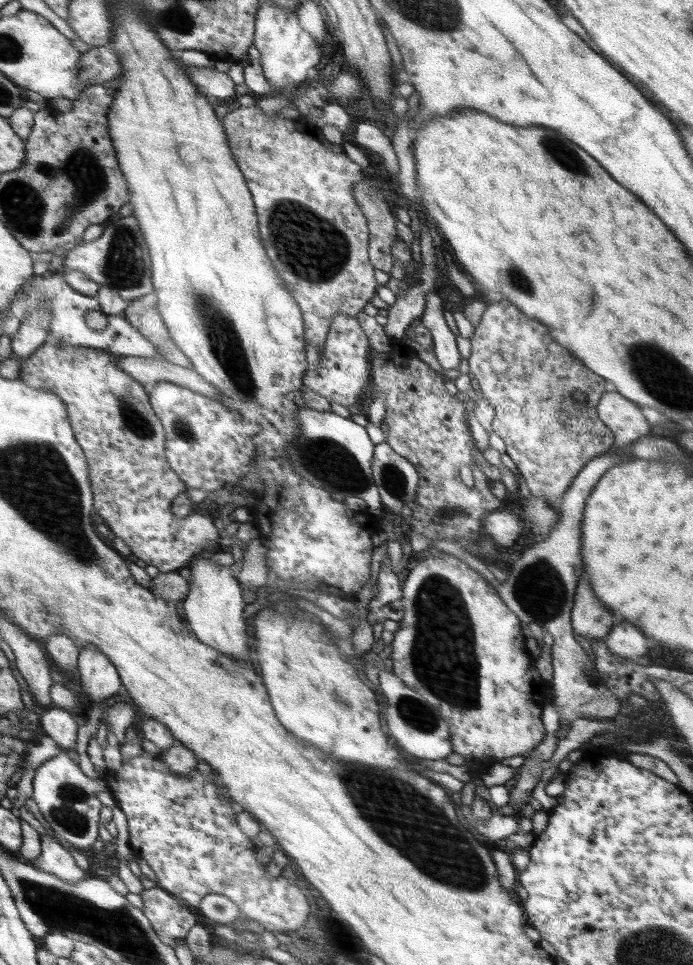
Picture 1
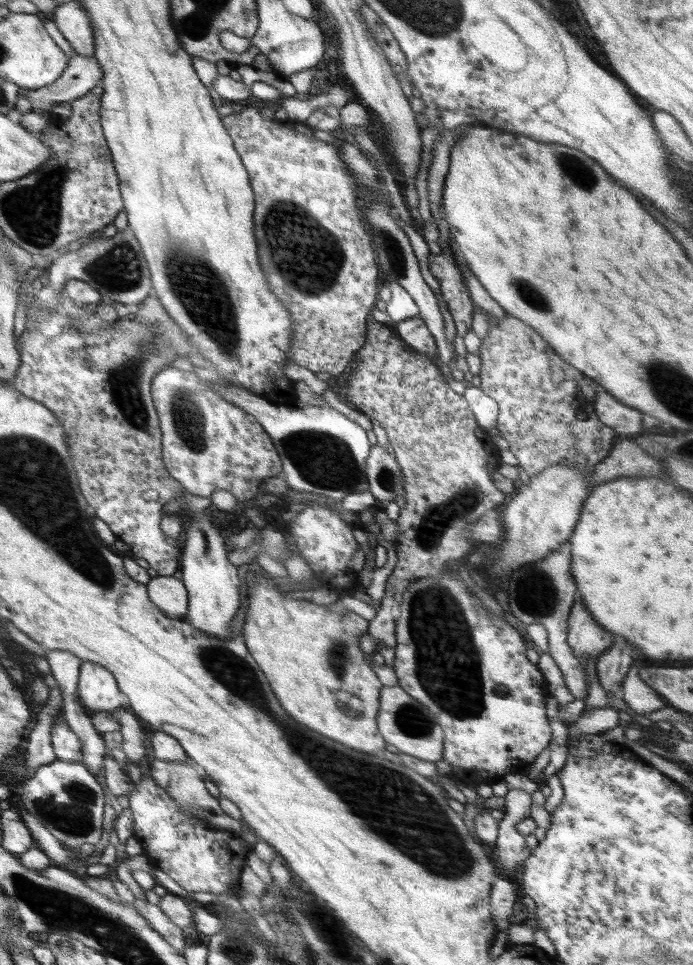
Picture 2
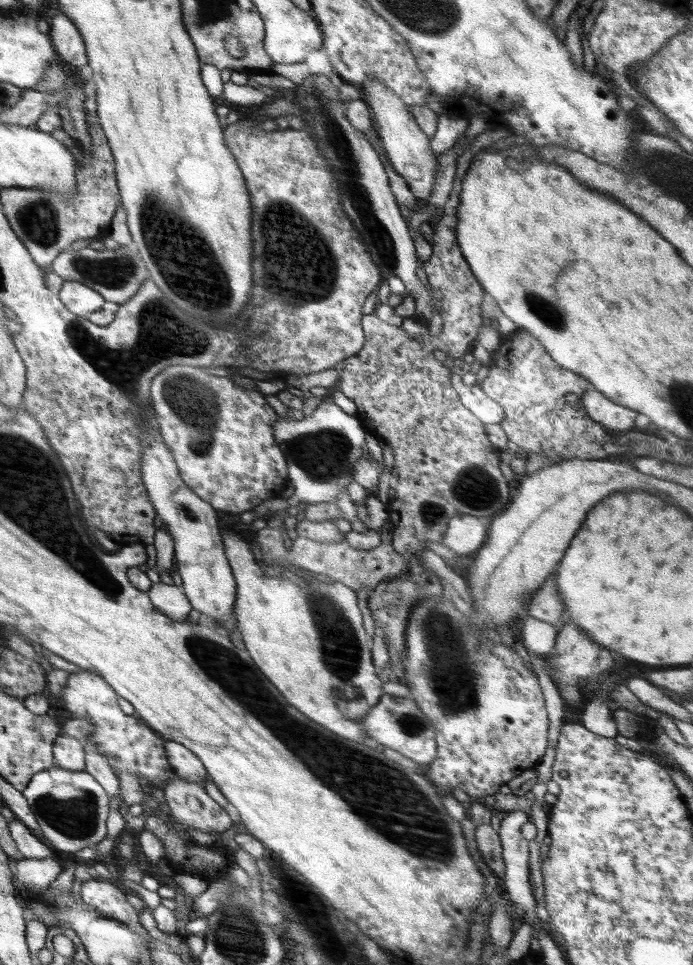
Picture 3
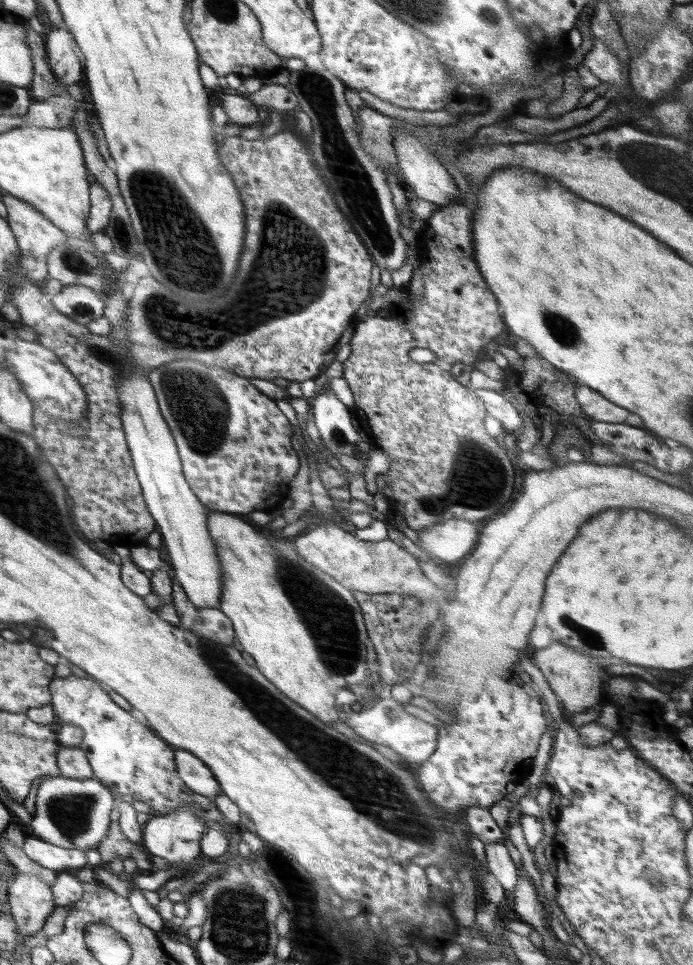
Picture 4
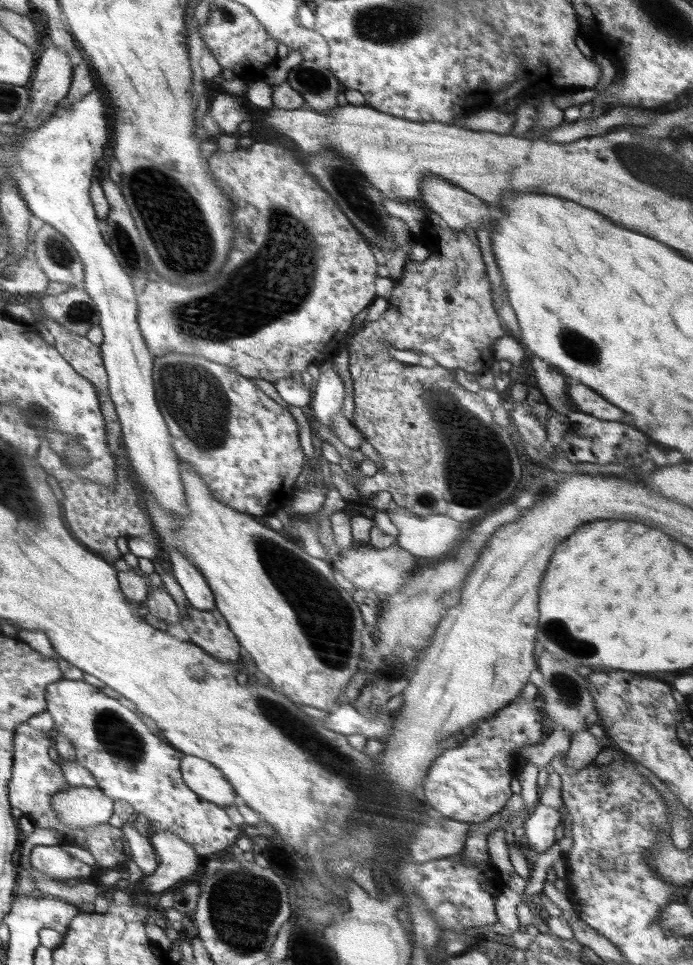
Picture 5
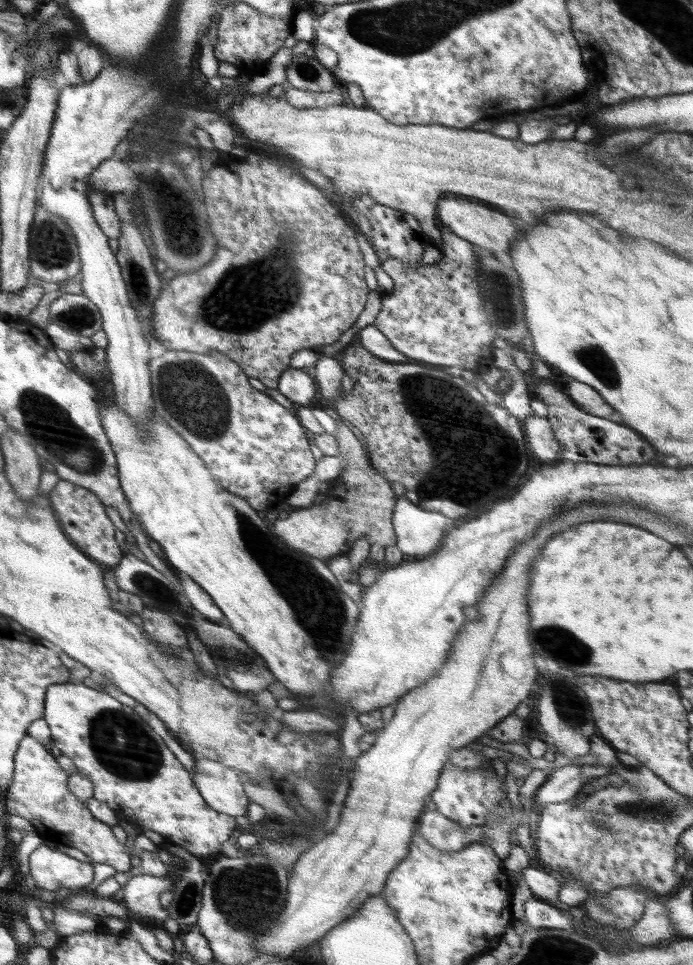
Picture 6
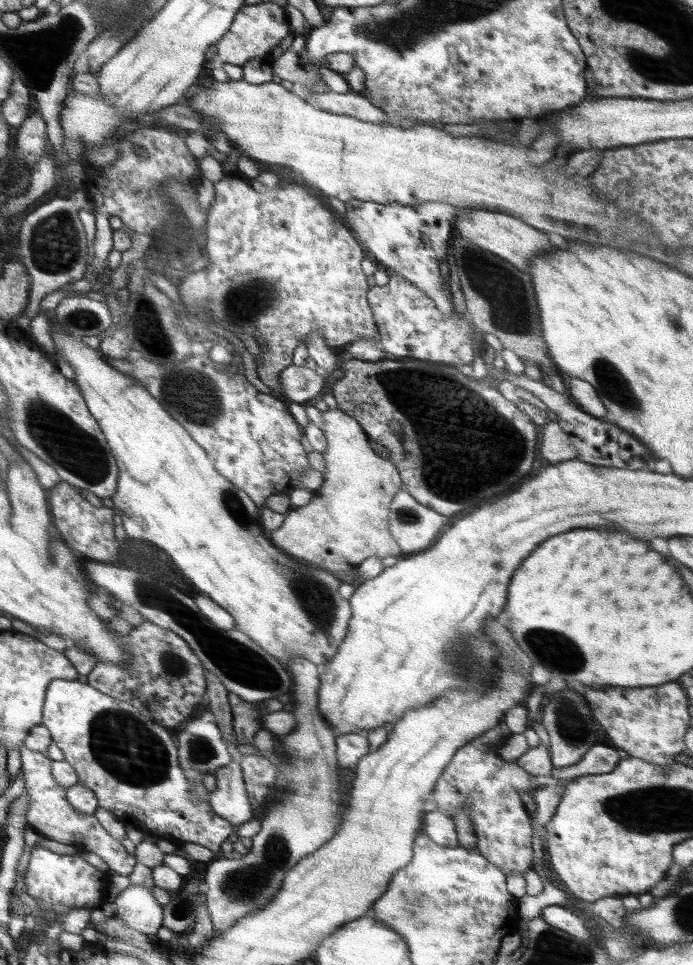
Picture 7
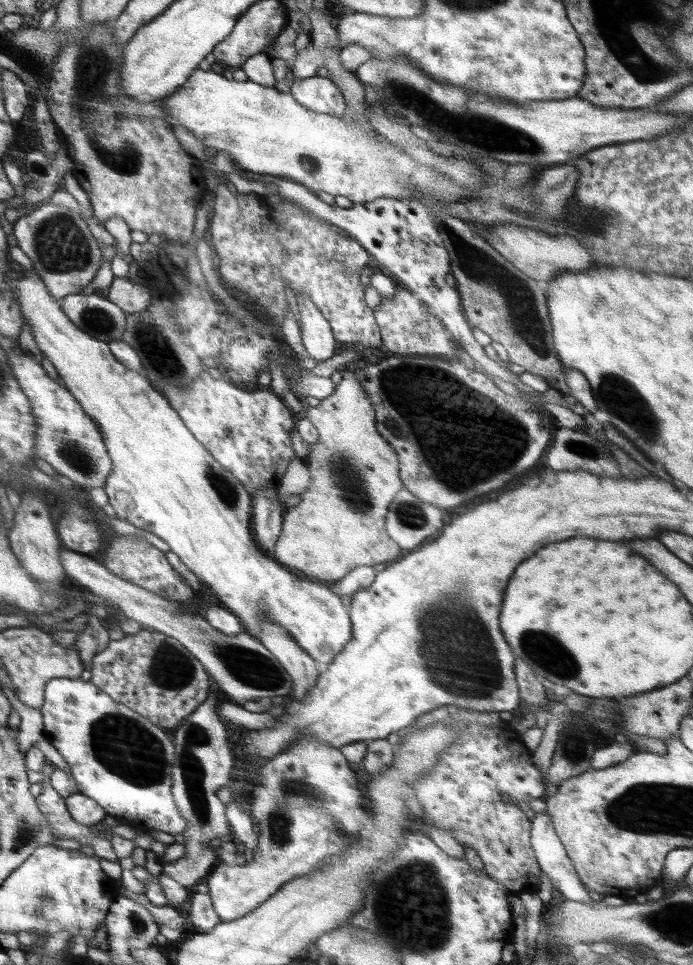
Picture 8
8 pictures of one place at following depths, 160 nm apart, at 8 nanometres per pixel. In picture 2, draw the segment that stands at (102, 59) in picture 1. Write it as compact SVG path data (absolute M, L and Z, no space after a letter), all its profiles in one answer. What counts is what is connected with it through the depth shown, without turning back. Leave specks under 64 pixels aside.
M76 55L72 57L70 66L60 79L48 87L28 89L24 97L30 101L32 108L50 111L51 107L58 103L72 103L84 96L100 84L102 75L103 70L93 56Z

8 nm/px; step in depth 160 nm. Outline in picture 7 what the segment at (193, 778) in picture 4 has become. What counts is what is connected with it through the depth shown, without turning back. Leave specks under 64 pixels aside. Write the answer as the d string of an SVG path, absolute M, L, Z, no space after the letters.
M232 760L230 766L215 770L216 790L209 792L208 803L218 816L229 820L236 827L252 819L253 806L250 804L243 770Z

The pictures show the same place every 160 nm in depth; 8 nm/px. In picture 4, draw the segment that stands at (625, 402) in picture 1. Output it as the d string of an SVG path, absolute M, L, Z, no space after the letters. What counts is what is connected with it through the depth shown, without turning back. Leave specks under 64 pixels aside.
M578 386L575 397L588 419L607 423L624 423L631 412L626 412L621 406L612 404L596 390L588 386Z

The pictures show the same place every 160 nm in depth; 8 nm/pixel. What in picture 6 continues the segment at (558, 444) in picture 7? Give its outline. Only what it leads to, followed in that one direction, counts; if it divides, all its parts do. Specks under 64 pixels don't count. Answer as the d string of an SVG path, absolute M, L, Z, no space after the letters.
M533 413L525 418L522 424L528 444L532 446L534 454L540 460L548 464L563 460L560 454L561 448L558 446L550 421L546 417L538 417Z

